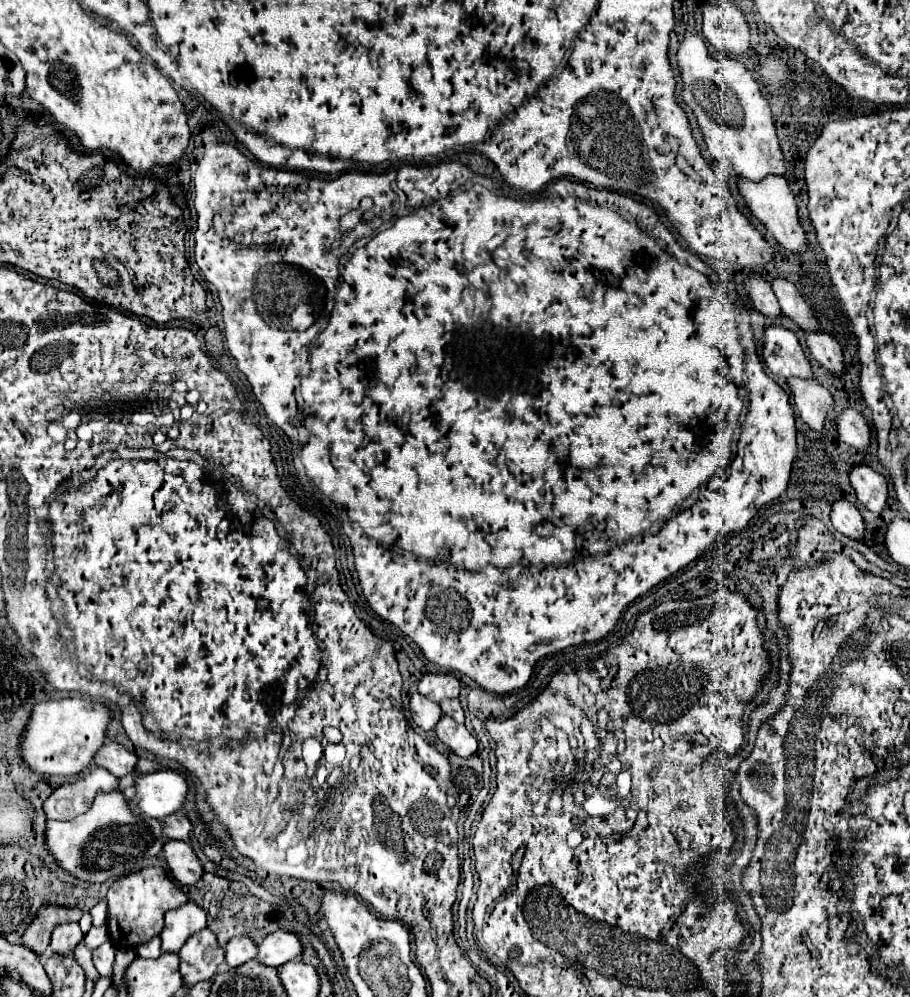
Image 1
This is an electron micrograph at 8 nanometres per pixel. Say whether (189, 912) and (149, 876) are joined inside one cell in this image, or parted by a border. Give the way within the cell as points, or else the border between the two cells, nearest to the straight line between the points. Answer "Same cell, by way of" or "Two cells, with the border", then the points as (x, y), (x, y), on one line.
Two cells, with the border (160, 934), (164, 928), (164, 915), (169, 910), (176, 909), (176, 907), (180, 907), (180, 905), (187, 903), (189, 900)

